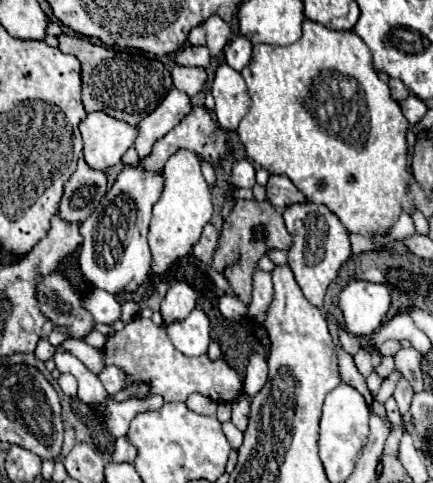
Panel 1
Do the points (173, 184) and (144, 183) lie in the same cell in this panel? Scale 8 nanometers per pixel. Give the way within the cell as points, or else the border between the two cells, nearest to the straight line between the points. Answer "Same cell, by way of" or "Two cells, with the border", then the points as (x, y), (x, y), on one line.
Two cells, with the border (151, 263), (152, 255), (147, 235), (154, 206), (160, 200), (162, 190), (164, 189), (163, 169)

